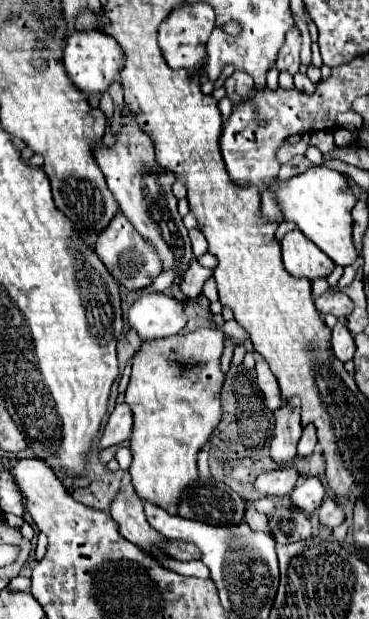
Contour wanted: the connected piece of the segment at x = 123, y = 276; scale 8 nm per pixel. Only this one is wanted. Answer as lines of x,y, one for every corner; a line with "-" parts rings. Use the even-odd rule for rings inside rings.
121,212
111,220
105,232
99,234
95,252
101,258
101,262
107,266
107,270
113,274
113,278
127,290
149,286
151,280
161,272
161,262
157,260
157,254
153,252
153,248
149,248
149,244
145,244
145,240
141,240
141,236
137,236
137,230
129,224
129,220
125,220

